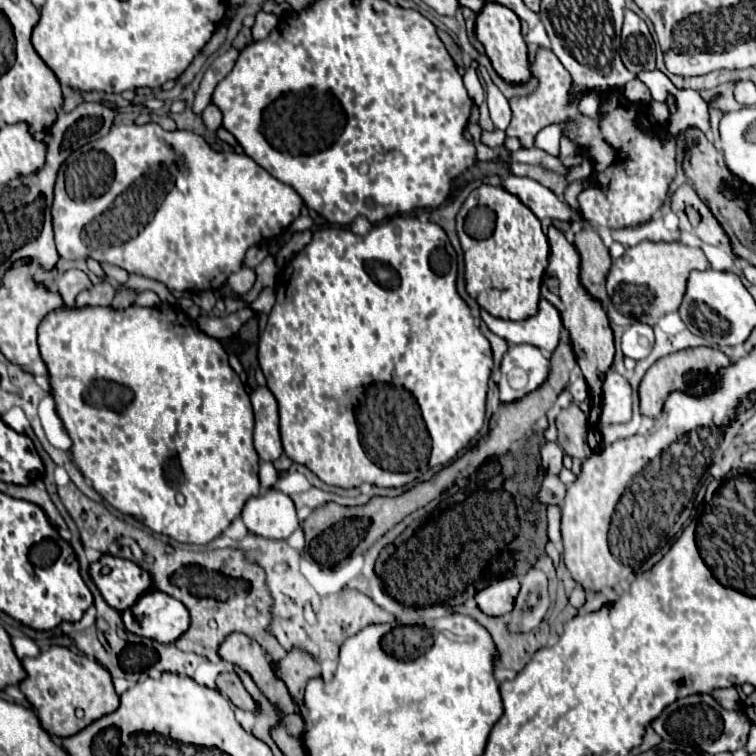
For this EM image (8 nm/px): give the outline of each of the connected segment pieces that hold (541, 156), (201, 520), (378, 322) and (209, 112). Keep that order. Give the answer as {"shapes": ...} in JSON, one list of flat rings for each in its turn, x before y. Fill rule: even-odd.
{"shapes":[[[538,148,510,152,510,160,512,162,522,162,522,164,540,164,540,166,546,166,550,170,554,170,554,166,556,166,556,172,566,174,566,168,554,156,550,156,550,154,546,154,546,152,538,150]],[[160,304,154,308,142,308,142,306,128,306,124,310,114,310,112,306,60,306,60,310,52,310,46,314,46,318,38,326,38,346,40,356,48,368,48,380,52,386,52,396,56,402,56,414,62,420,68,436,72,438,72,460,94,486,94,490,110,502,116,510,122,514,134,516,138,522,148,526,152,532,166,534,178,542,186,544,208,544,216,536,220,536,234,518,240,516,246,500,250,496,260,494,260,482,258,482,258,454,252,444,252,430,254,430,254,414,250,396,244,390,244,384,240,382,238,374,232,370,228,362,228,354,222,348,222,344,198,330,184,312,178,308],[176,494,184,496,184,504,178,506]],[[404,216,376,224,364,236,348,228,326,228,314,232,312,242,280,274,278,298,260,336,258,362,278,400,286,456,308,466,322,482,340,488,356,488,364,482,381,488,404,487,413,482,410,472,454,460,485,423,486,390,492,372,490,344,474,326,468,304,456,292,456,274,436,272,428,266,428,254,448,242,438,224],[357,410,364,412,360,420,364,448,358,438]],[[210,104,210,106,202,112,202,120,204,120,204,126,206,126,210,132,216,132,216,130,220,128,220,124,222,124,222,112,220,112,214,104]]]}

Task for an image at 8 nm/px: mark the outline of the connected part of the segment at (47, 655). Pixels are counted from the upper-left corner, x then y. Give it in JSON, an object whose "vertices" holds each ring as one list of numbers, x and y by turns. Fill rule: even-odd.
{"vertices":[[52,646,46,652,40,652,36,658,24,658,22,666,26,670,26,678,18,684,26,694,28,702,34,706,44,730,56,736,74,736,94,720,114,712,118,708,118,694,114,692,110,674,96,660,72,652,64,646],[42,708,42,714,40,714],[82,708,84,718,78,720,74,710]]}

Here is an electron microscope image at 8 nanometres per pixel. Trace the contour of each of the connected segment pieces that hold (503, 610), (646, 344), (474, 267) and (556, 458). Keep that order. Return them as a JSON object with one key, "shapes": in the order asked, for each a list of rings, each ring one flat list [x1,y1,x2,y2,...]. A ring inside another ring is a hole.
{"shapes":[[[502,578,498,582,492,582,484,590,476,594,476,604,478,608,488,614,488,616,504,616,514,608,514,598,520,590,518,578]],[[636,322,628,326,622,334,622,352,628,358,642,360,650,354,652,346,654,346,654,332,652,332,652,326,648,324]],[[480,186,463,203,456,217,456,231,464,250,464,276,468,294,492,316,504,320,524,320,536,314,540,300,540,284,548,266,548,240,538,218,526,208,518,196,500,186],[476,206,488,206,496,212,496,228,490,238,474,240,464,232,465,219]],[[547,441,541,450,542,466,550,474,559,474,563,468,564,453,556,442]]]}

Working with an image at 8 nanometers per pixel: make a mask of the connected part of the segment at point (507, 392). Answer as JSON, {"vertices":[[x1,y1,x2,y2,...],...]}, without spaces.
{"vertices":[[520,344,502,358,502,378,498,382,500,400,512,402,536,390,548,376,548,358,534,346]]}

